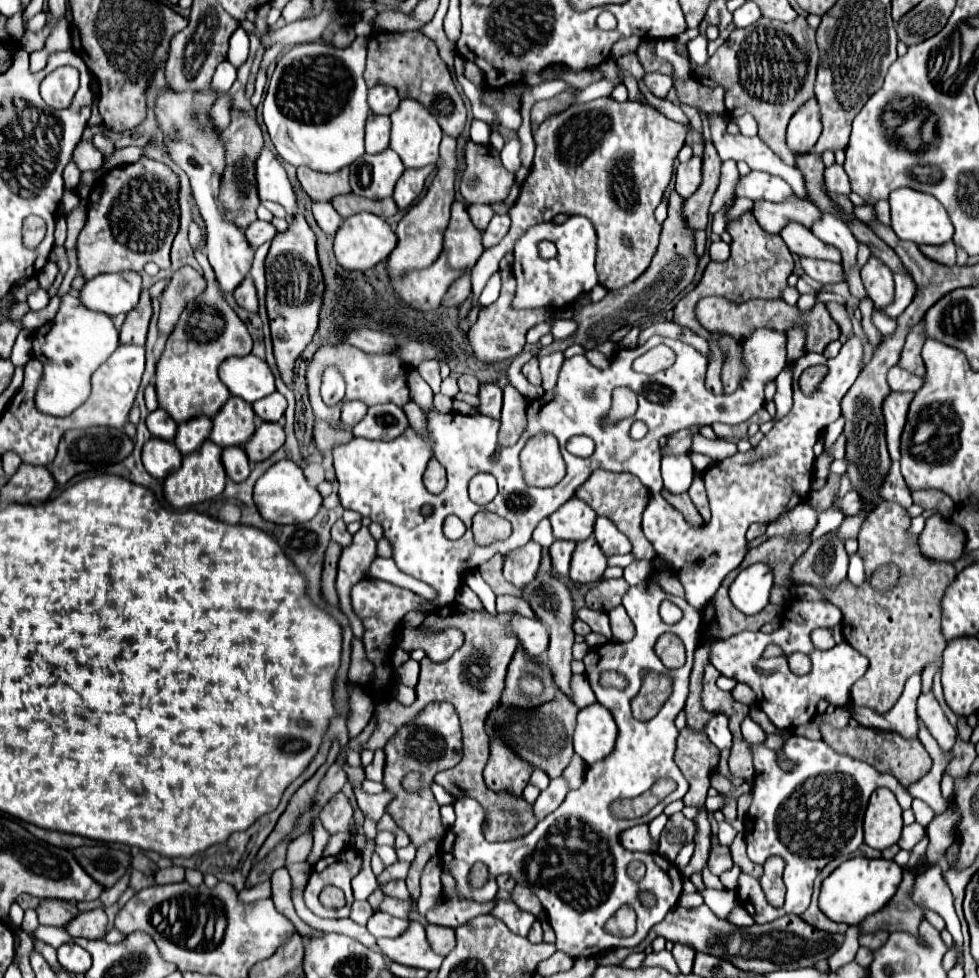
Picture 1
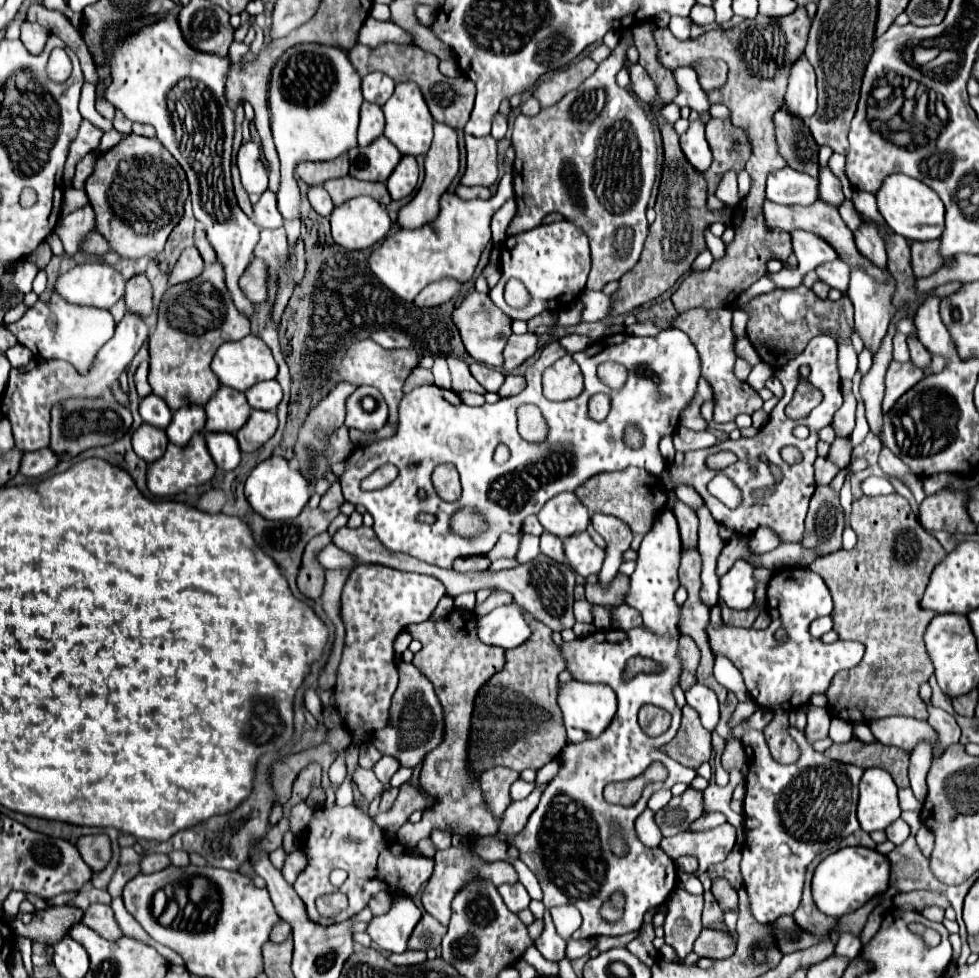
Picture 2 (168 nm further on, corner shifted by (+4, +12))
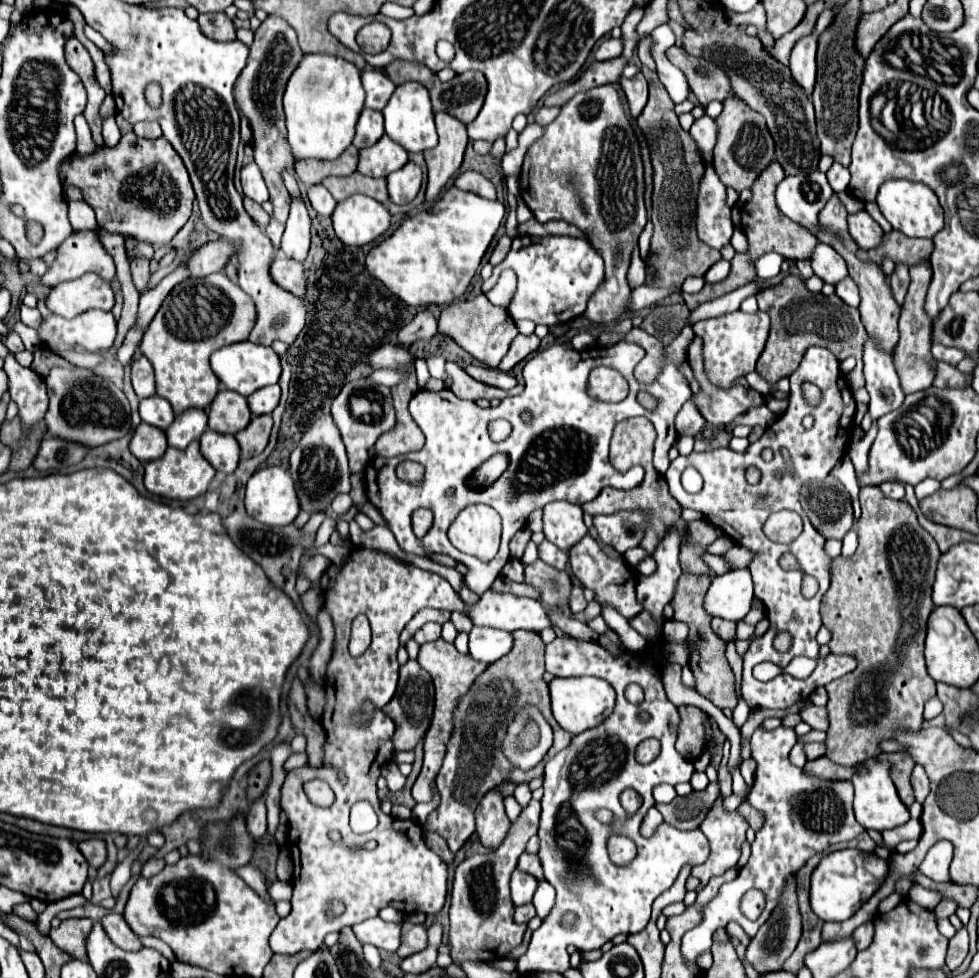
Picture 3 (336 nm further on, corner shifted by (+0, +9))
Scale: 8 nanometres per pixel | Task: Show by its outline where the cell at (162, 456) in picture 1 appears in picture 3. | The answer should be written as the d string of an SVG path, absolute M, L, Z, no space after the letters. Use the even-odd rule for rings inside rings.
M141 422L129 442L129 450L135 458L139 458L141 462L149 462L159 458L159 454L163 454L167 450L167 440L165 440L165 432L149 426L145 422Z

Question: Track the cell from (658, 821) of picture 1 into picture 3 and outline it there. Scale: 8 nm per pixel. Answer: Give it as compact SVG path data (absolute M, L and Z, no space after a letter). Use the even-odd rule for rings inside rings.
M659 784L653 788L653 798L657 804L665 804L665 802L671 802L673 798L677 796L675 788L669 786L669 784Z

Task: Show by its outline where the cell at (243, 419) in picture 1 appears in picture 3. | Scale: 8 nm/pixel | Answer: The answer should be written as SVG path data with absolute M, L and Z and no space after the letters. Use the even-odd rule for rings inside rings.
M221 390L209 408L209 428L219 434L237 434L251 420L247 398L233 390Z

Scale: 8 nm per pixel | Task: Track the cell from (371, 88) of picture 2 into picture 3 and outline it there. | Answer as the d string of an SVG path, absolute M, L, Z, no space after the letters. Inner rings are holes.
M367 68L361 74L361 82L365 88L365 108L371 110L383 110L387 100L391 98L395 84L389 80L389 76L383 70L377 68Z

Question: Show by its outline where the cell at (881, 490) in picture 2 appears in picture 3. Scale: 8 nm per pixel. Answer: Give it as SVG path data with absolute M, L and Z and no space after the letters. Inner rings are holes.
M885 482L879 488L883 490L883 494L887 498L893 498L893 500L903 500L903 496L905 496L905 488L903 488L901 482Z

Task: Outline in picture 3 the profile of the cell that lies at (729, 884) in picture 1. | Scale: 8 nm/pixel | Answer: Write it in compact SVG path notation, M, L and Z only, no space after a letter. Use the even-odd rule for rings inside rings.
M729 922L727 924L727 936L729 936L729 940L737 940L741 944L749 944L747 934L743 934L743 928L737 922Z

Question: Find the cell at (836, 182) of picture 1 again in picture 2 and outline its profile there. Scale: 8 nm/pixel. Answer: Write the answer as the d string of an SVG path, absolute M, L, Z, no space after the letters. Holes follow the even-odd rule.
M819 167L819 197L835 207L839 207L845 201L841 181L833 175L829 167Z

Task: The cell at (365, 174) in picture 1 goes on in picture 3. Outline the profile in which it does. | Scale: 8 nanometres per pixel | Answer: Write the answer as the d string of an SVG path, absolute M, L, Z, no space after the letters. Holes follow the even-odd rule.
M381 136L373 146L359 150L357 172L373 178L389 176L393 170L407 164L407 160L407 150L403 146L393 142L389 136Z

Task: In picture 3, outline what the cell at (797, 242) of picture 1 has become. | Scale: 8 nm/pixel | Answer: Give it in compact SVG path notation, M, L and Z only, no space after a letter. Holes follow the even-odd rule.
M819 244L815 248L815 254L811 256L811 266L813 266L813 272L831 286L835 286L847 276L845 260L827 244Z

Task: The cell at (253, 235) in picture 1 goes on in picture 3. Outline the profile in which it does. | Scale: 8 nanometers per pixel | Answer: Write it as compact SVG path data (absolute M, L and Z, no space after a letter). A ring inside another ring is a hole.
M267 16L265 22L255 30L255 40L251 44L251 52L247 58L247 66L239 74L233 96L235 96L235 106L239 108L241 116L247 118L251 132L253 132L253 156L257 166L263 172L263 178L267 182L269 194L271 194L271 204L275 208L273 218L279 222L285 222L289 216L289 206L291 198L289 192L283 184L283 172L293 170L293 158L291 158L291 146L287 142L287 128L285 128L285 112L283 112L283 92L287 78L293 74L293 70L299 66L303 58L303 52L297 44L295 30L283 22L283 18Z

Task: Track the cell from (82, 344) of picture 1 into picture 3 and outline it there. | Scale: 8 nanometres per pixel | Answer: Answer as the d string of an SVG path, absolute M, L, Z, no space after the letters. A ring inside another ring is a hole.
M87 310L69 320L51 314L47 320L43 320L39 330L43 346L71 350L73 344L81 344L89 352L111 348L115 334L117 322L113 314L105 310Z

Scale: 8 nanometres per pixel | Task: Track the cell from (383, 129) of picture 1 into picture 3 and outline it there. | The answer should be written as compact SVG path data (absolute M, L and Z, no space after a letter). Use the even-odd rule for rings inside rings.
M365 108L361 112L357 128L355 128L353 146L357 146L357 148L373 146L383 134L385 134L385 130L383 130L383 116L381 116L381 112Z

